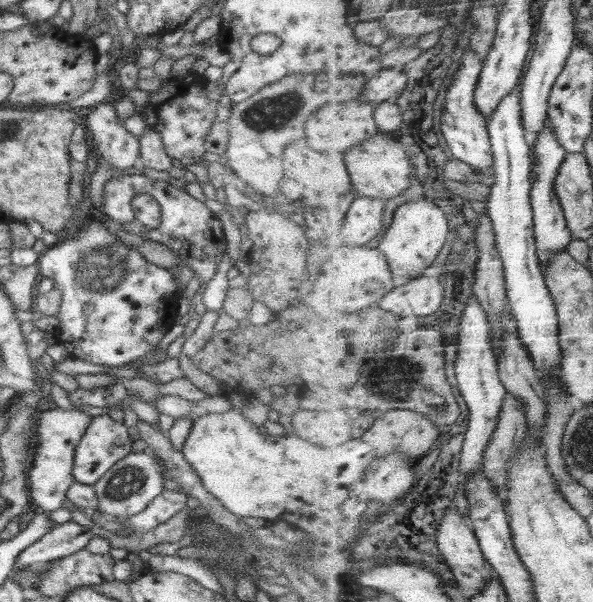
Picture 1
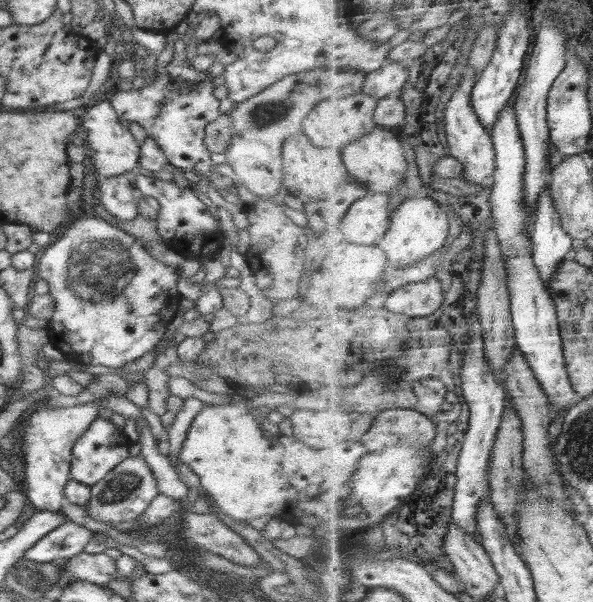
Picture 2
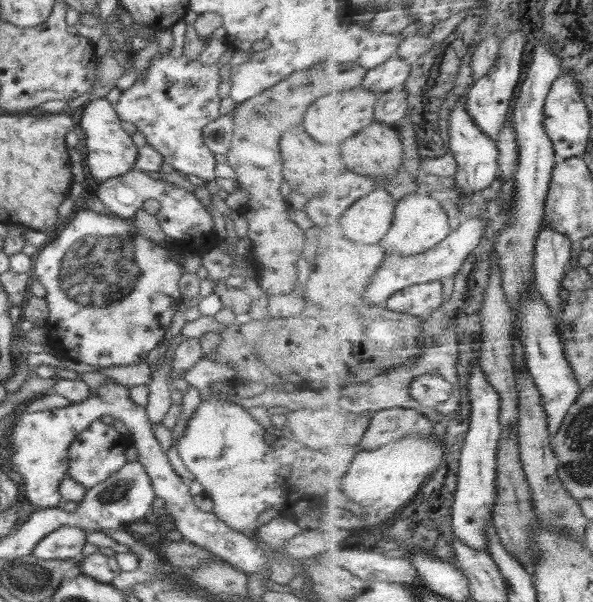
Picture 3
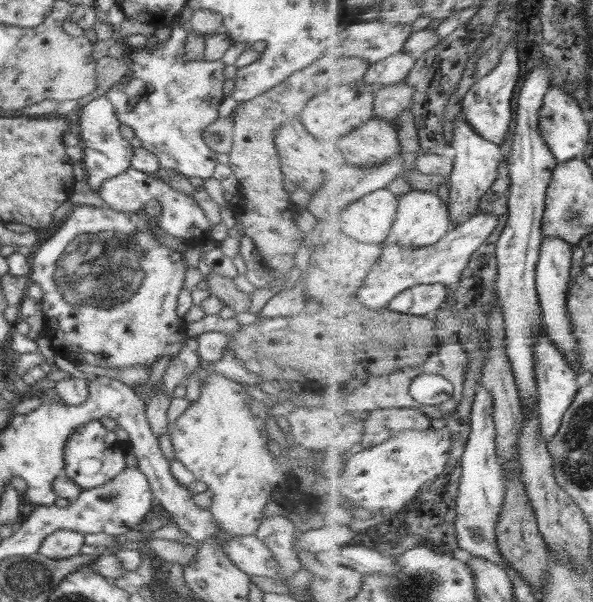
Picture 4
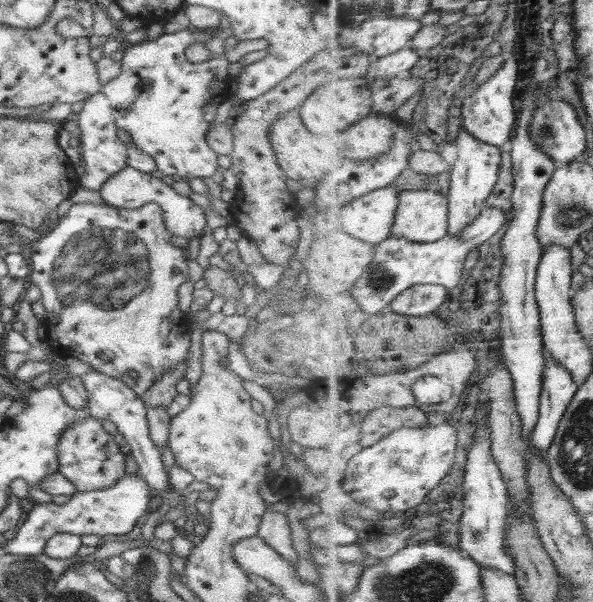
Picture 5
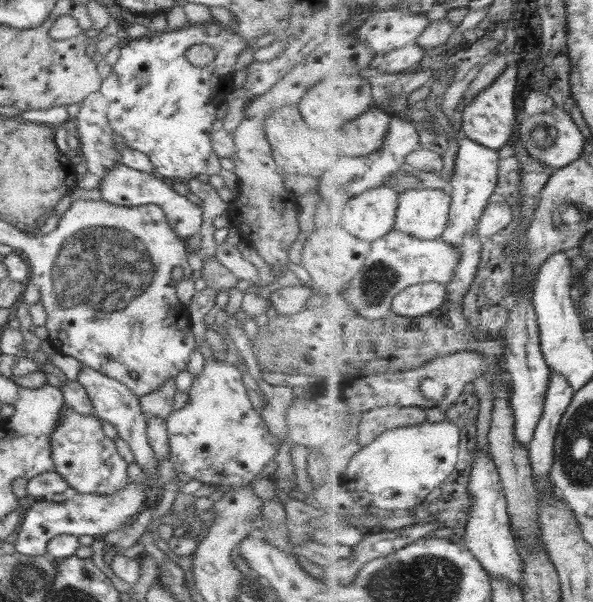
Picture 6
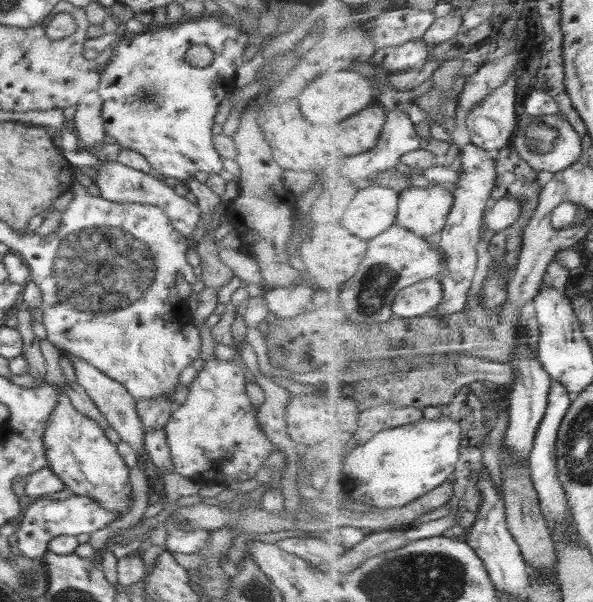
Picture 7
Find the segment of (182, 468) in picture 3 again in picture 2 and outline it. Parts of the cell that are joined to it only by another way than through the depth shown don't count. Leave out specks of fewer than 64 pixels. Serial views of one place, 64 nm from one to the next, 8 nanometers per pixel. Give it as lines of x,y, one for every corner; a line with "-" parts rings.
189,398
184,401
184,406
180,412
176,414
176,418
168,431
167,451
170,453
170,460
177,464
179,452
182,448
183,441
186,439
190,425
198,412
200,412
205,404

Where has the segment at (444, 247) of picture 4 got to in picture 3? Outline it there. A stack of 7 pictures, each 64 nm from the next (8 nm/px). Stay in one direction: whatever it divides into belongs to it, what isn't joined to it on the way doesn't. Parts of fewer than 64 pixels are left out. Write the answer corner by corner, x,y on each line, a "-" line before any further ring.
482,218
464,219
457,230
454,230
448,239
444,240
436,248
432,248
423,254
414,254
414,256
398,256
398,254
389,255
385,264
382,264
382,272
374,280
374,288
364,294
366,302
388,302
388,299
394,296
394,293
404,290
415,284
427,283
435,280
442,280
449,276
456,278
460,274
460,269
464,267
466,259
472,254
482,242
482,237
486,233
486,220

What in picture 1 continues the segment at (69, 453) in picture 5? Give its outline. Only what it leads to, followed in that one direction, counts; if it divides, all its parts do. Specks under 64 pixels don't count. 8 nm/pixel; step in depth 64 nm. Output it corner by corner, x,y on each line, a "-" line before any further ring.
107,413
93,417
80,442
78,442
76,450
74,450
73,478
82,484
96,484
98,479
110,471
110,468
118,460
131,453
132,444
134,444
134,439
130,437
124,422
112,419

